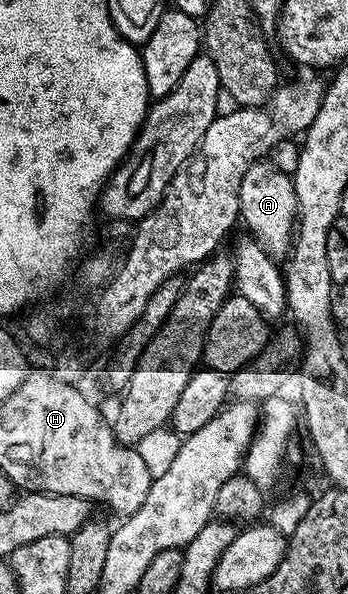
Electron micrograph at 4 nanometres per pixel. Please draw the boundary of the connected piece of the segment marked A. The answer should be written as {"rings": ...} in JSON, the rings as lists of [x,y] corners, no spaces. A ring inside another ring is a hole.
{"rings":[[[259,159],[248,167],[240,183],[241,224],[251,229],[252,237],[261,245],[269,257],[282,259],[289,254],[292,238],[298,220],[298,204],[291,174],[280,170],[266,159]]]}

